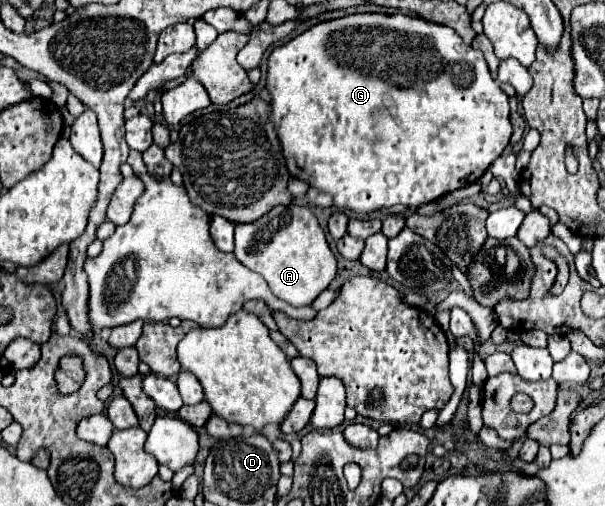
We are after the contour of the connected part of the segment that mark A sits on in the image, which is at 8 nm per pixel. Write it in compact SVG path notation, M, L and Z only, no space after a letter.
M277 206L257 222L235 224L235 256L249 270L261 274L271 292L291 306L309 306L331 284L337 260L329 250L323 228L307 206Z

